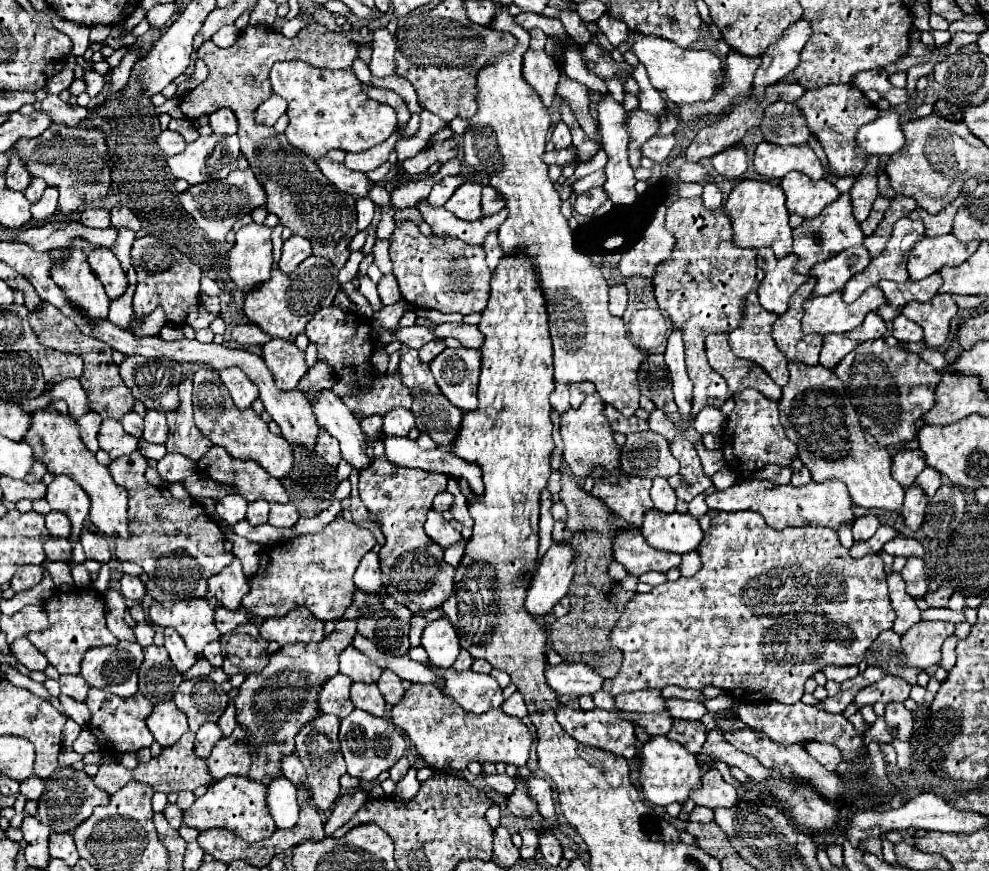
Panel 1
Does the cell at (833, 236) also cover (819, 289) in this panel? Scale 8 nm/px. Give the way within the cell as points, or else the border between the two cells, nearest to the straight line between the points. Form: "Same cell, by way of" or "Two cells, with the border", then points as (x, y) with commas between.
Two cells, with the border (809, 275), (814, 264), (836, 257), (836, 254), (840, 254), (840, 252), (848, 250), (848, 248), (863, 245)

